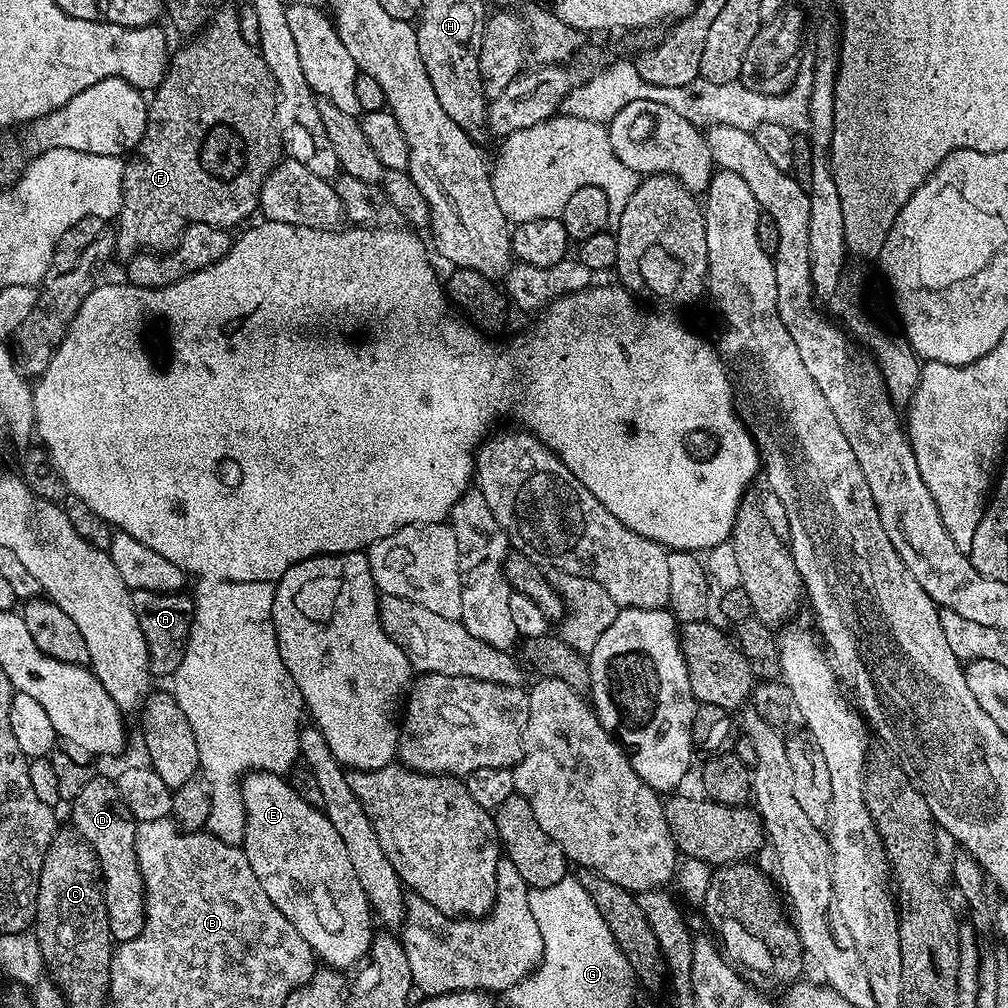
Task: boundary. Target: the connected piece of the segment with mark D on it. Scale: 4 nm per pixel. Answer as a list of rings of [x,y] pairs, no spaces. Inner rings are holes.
[[[103,774],[93,776],[90,782],[86,782],[86,786],[82,786],[82,791],[70,801],[70,808],[72,808],[71,827],[76,829],[78,835],[92,847],[94,854],[100,859],[100,879],[106,902],[106,918],[110,922],[110,934],[113,941],[122,944],[130,942],[138,938],[138,934],[142,934],[144,929],[144,879],[136,861],[136,847],[134,846],[137,821],[133,820],[126,810],[116,789],[115,779],[108,777],[107,780]]]

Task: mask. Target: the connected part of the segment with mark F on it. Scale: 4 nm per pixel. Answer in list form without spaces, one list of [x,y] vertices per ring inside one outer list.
[[[217,7],[209,16],[207,24],[204,25],[204,31],[191,37],[190,42],[185,48],[180,48],[171,53],[170,67],[164,74],[163,80],[156,85],[150,96],[148,106],[148,125],[144,131],[144,137],[140,139],[140,144],[127,157],[124,165],[124,177],[122,178],[122,206],[118,217],[116,233],[117,257],[131,258],[137,254],[143,253],[153,244],[153,249],[164,250],[169,246],[175,245],[179,235],[188,227],[189,224],[205,224],[225,230],[232,230],[235,224],[243,225],[248,215],[254,213],[260,206],[260,191],[266,182],[266,178],[272,169],[280,163],[282,159],[282,149],[280,146],[280,134],[276,131],[276,83],[274,74],[270,74],[270,66],[262,58],[259,47],[250,44],[242,38],[240,33],[240,13],[234,7]]]

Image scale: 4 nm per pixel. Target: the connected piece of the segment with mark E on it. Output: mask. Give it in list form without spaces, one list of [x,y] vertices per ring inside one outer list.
[[[253,770],[241,779],[239,785],[246,814],[242,847],[250,862],[250,870],[254,870],[258,882],[262,882],[262,890],[266,890],[270,902],[286,914],[286,922],[306,938],[313,953],[327,967],[333,970],[355,969],[372,947],[374,916],[366,890],[362,890],[362,882],[358,882],[358,874],[354,874],[350,854],[346,854],[346,845],[342,843],[338,830],[334,830],[334,822],[330,822],[328,815],[317,805],[298,798],[283,775]]]

